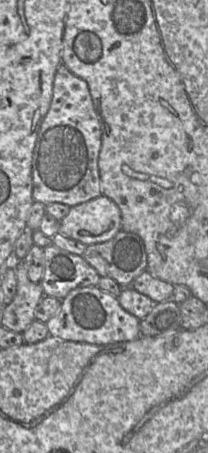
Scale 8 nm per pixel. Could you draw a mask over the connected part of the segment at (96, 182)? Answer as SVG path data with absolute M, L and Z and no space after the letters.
M63 63L58 67L49 110L43 118L32 159L33 200L47 205L59 202L69 207L102 195L98 167L102 131L87 83L74 75Z

